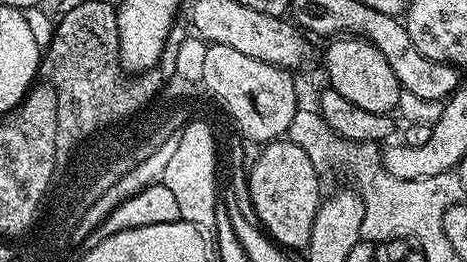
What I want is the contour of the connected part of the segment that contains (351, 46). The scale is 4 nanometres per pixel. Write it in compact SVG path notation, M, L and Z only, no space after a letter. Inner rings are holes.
M334 38L327 44L330 44L326 48L329 87L362 110L393 113L393 108L398 104L398 96L403 95L403 90L398 84L396 74L392 74L392 66L388 66L388 58L384 58L384 54L380 54L380 50L376 50L376 46L366 40Z

